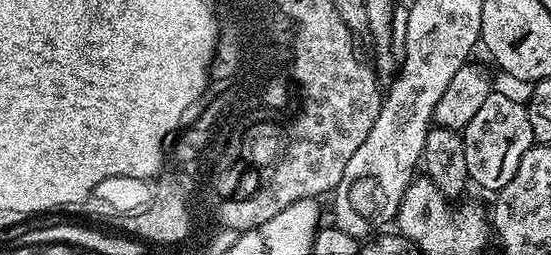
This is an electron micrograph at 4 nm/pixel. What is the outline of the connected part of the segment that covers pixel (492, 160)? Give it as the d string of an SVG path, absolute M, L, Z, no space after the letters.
M500 89L493 90L486 101L482 101L478 113L465 125L462 134L469 180L473 184L477 183L484 191L492 191L491 193L498 193L504 187L512 186L518 173L518 164L534 146L534 129L530 125L527 106L503 95Z

